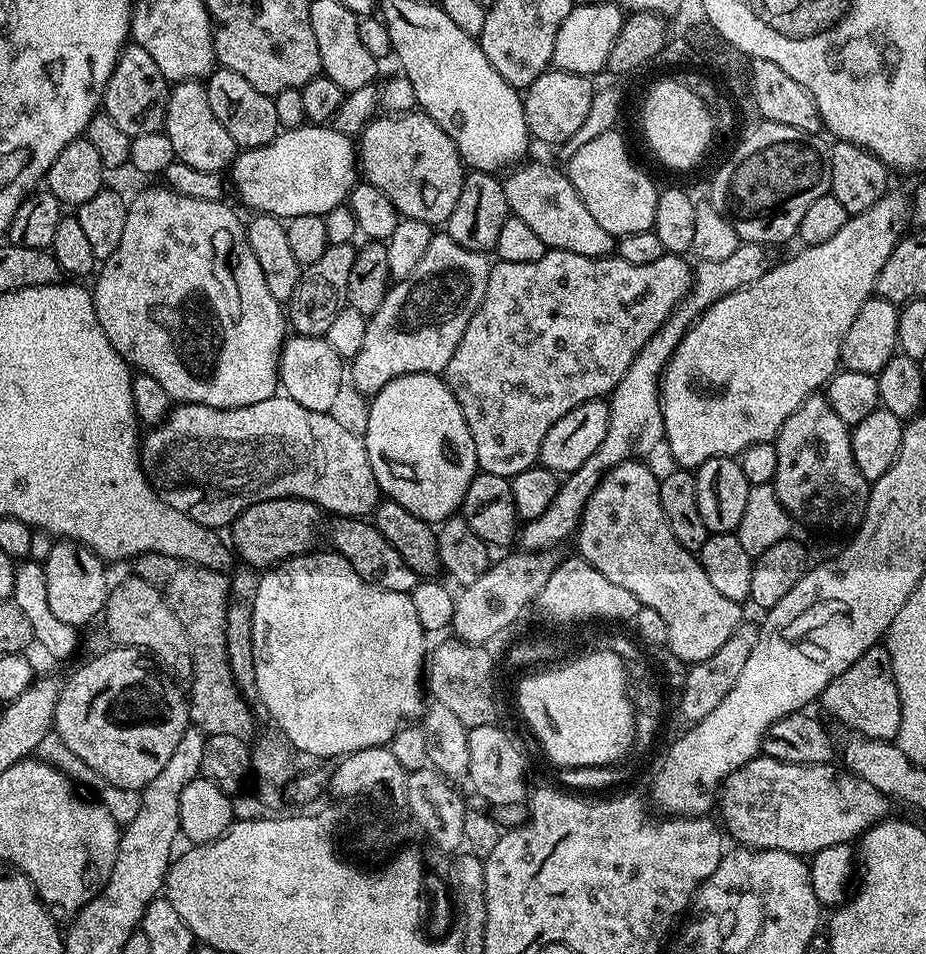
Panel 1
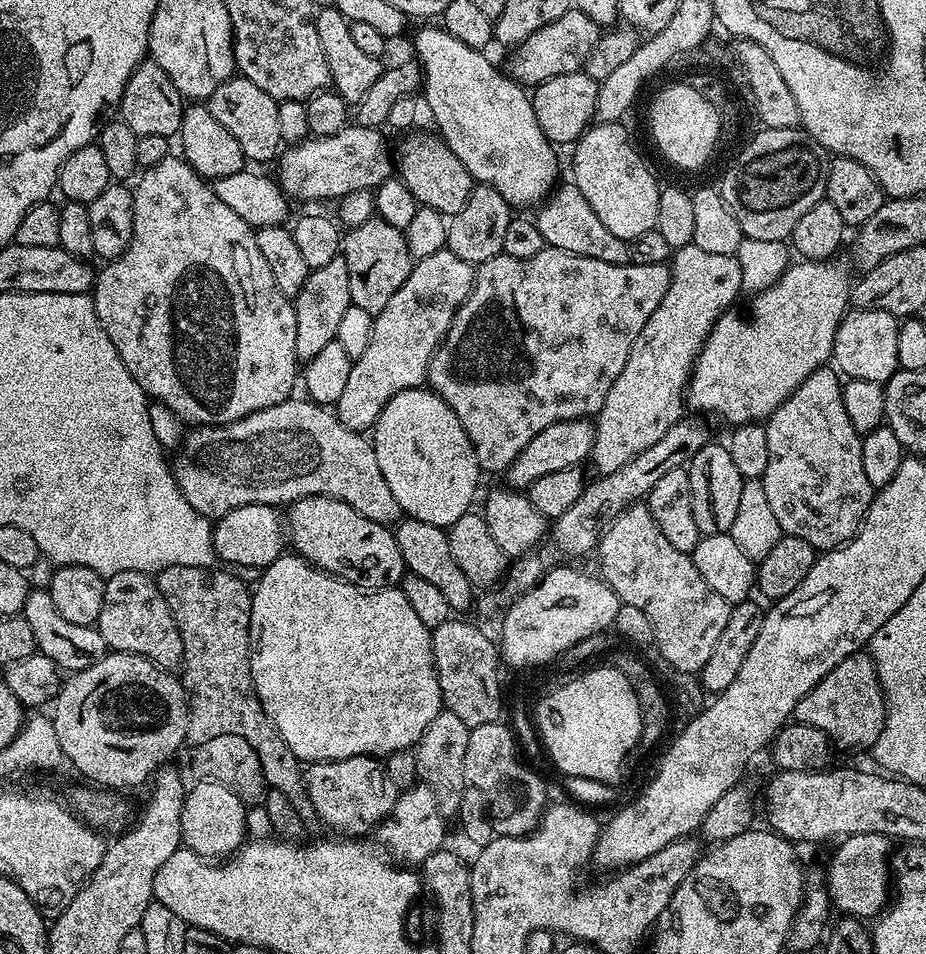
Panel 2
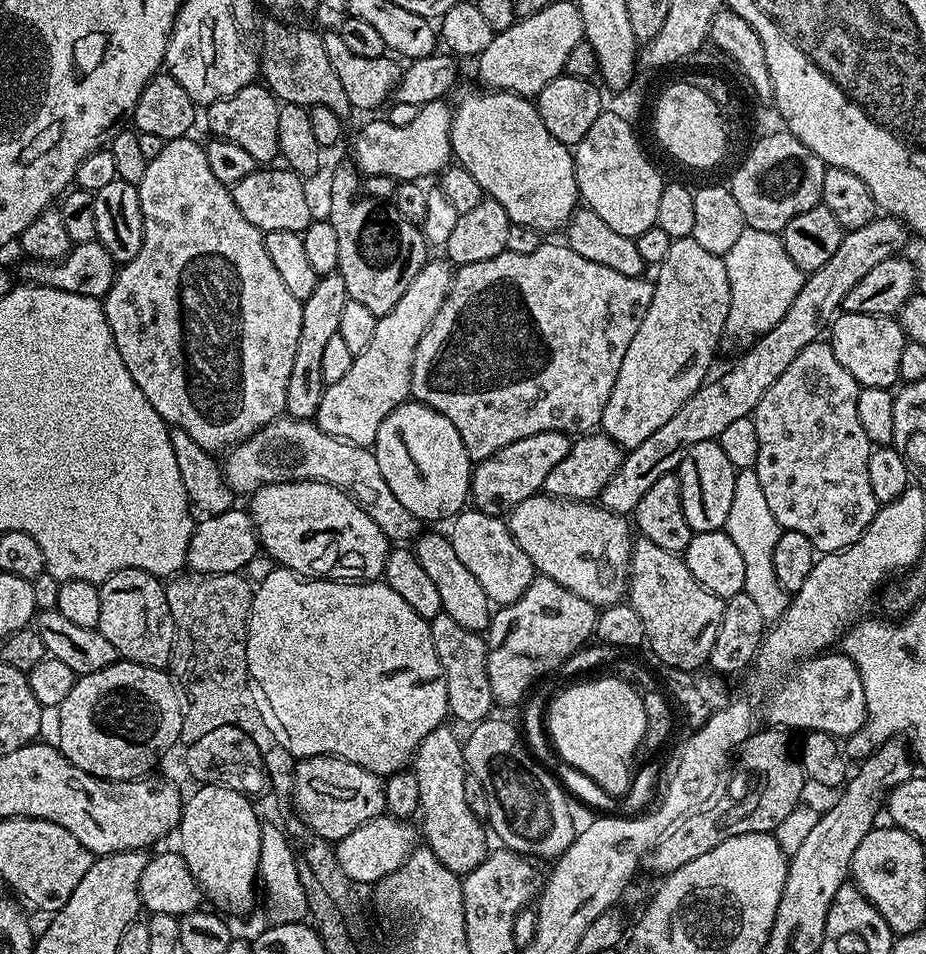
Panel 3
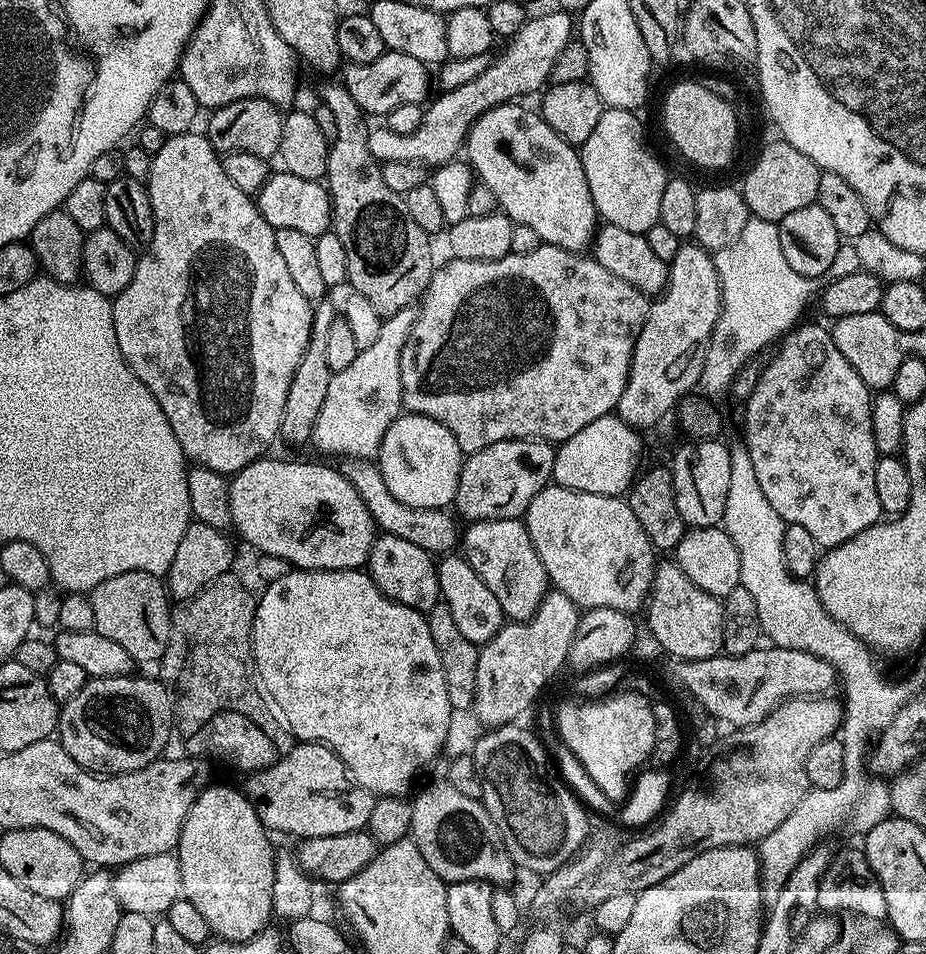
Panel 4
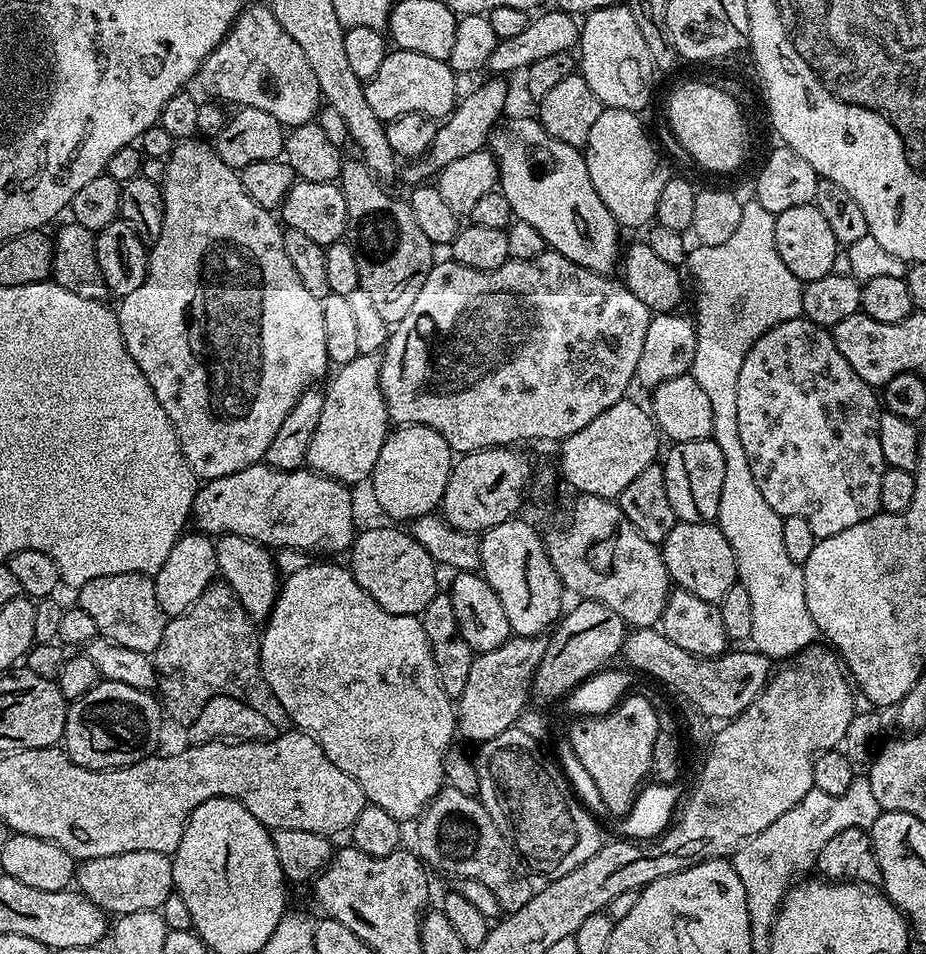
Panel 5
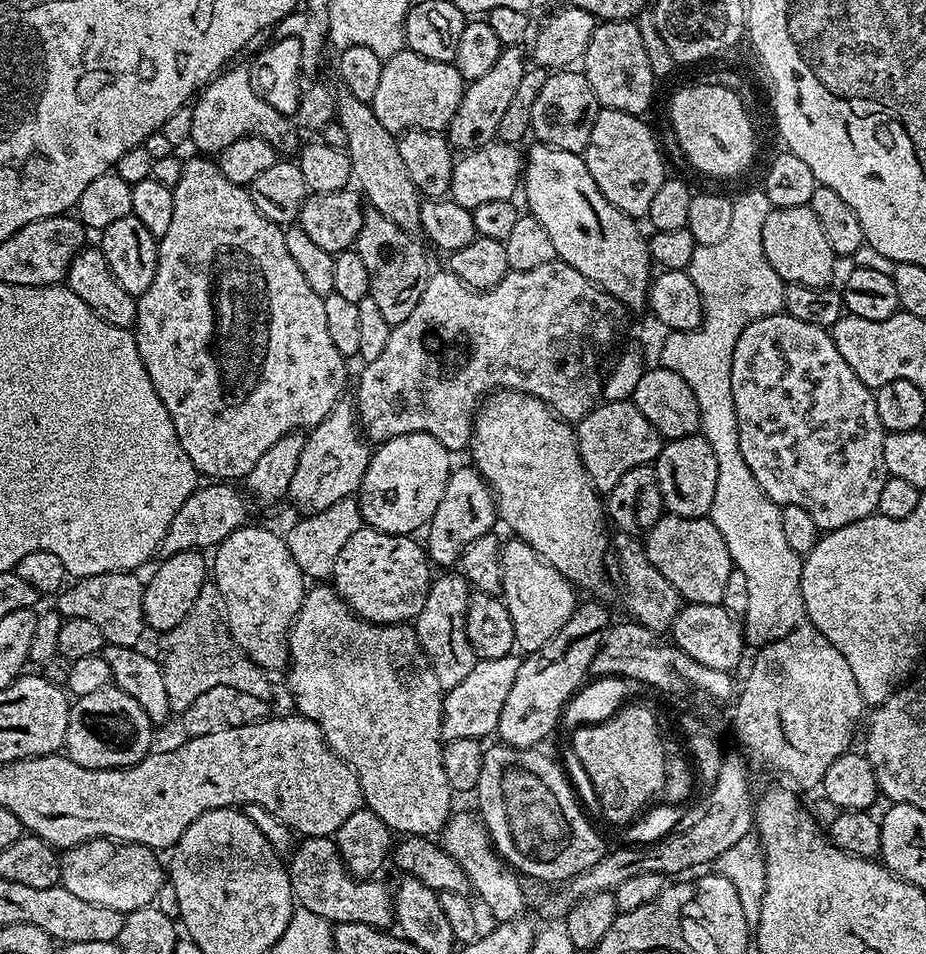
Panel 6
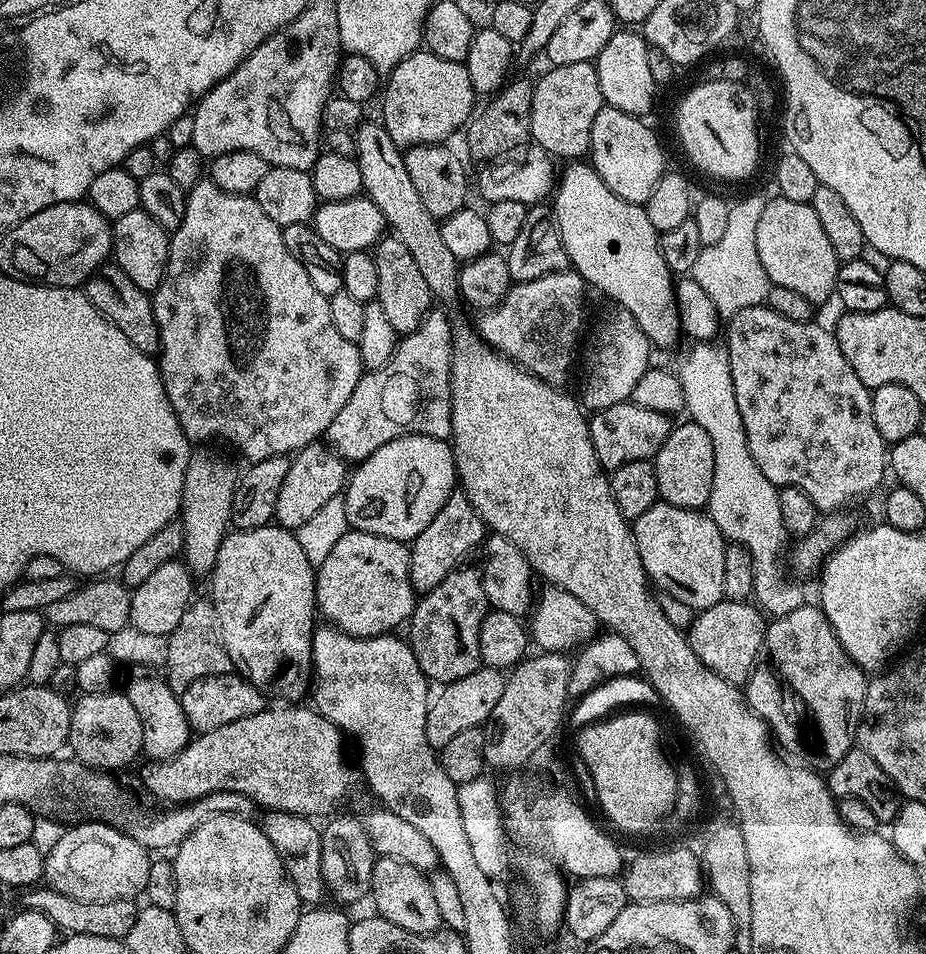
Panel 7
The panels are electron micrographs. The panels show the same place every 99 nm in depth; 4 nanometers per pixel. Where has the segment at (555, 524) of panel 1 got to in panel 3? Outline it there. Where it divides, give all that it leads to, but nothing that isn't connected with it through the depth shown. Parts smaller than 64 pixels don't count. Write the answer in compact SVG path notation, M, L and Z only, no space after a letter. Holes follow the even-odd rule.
M693 236L672 241L670 250L666 250L666 258L662 258L655 272L650 306L640 319L634 338L630 338L630 347L622 358L618 378L614 378L614 388L610 390L610 398L606 398L599 423L603 435L609 436L624 450L646 442L646 438L650 438L658 426L670 422L670 418L674 418L674 414L678 414L678 410L682 410L685 402L705 383L716 343L724 336L730 310L730 278L726 274L724 258L698 246Z

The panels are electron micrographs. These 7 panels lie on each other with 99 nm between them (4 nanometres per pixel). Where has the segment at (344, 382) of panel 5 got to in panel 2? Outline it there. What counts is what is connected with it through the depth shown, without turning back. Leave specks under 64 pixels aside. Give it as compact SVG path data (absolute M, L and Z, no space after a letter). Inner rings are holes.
M447 250L413 263L412 272L406 282L402 282L398 294L394 294L394 298L386 302L386 310L373 319L370 346L366 346L362 358L353 360L342 398L334 405L335 416L346 427L367 433L394 394L421 387L427 381L428 360L450 330L454 314L471 294L475 282L473 265L462 262L458 254Z

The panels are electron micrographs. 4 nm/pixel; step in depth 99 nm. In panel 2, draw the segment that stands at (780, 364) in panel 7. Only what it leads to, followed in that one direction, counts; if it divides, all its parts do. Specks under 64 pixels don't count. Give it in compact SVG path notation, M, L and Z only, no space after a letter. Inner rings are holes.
M831 367L814 370L802 386L778 406L764 424L769 465L762 477L766 499L772 512L778 517L781 533L803 538L818 550L841 548L860 533L860 524L872 504L874 489L866 482L866 470L862 470L861 433L854 430L846 406L842 406L842 380Z

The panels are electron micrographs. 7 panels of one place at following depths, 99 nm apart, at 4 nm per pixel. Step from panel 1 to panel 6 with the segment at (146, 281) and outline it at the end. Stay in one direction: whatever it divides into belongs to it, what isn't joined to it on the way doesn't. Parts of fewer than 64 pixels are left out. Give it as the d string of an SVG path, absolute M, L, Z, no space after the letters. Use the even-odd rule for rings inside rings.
M200 154L193 155L193 157L193 160L190 160L190 158L184 160L182 178L178 178L178 186L172 189L174 215L172 221L170 221L170 227L166 230L166 234L159 237L158 240L158 270L154 274L154 282L150 282L147 290L137 299L134 335L142 366L146 366L146 374L150 374L150 382L154 382L154 390L158 394L158 398L162 398L162 406L166 406L166 410L174 422L174 430L178 434L178 442L182 442L182 450L186 450L186 454L190 454L190 462L194 462L197 473L201 477L208 476L204 478L211 478L216 482L236 482L239 476L240 479L248 477L250 470L254 470L254 462L258 462L258 458L262 458L262 454L266 454L266 450L270 450L270 446L274 446L274 442L278 442L278 438L282 438L286 434L297 430L311 430L316 427L318 422L322 422L326 418L326 414L330 414L330 410L334 410L334 406L345 395L344 387L348 384L349 361L342 354L338 354L333 340L330 339L330 333L326 326L324 297L314 294L314 290L310 290L310 285L306 283L306 277L302 275L302 270L298 270L298 265L295 264L294 258L290 258L290 253L286 251L284 228L267 220L258 210L258 206L254 206L251 191L243 184L230 182L230 178L226 178L222 174L220 165L215 159L205 158Z

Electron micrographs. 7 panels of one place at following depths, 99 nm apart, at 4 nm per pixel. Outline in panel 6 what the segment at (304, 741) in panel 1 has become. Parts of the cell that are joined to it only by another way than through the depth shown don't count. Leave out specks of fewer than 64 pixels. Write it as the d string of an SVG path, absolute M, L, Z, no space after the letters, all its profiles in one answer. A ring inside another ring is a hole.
M320 582L315 586L309 587L304 594L304 601L300 607L300 613L296 615L296 621L292 624L292 633L288 636L288 688L292 691L292 700L296 703L295 711L307 720L313 720L322 730L324 741L329 748L355 772L360 789L364 795L364 804L386 826L392 829L393 833L403 835L408 838L432 838L444 828L445 822L454 811L452 799L454 793L450 782L446 782L446 770L442 770L442 710L444 709L444 692L440 687L438 678L434 678L434 670L422 650L422 646L416 637L415 627L403 624L371 624L368 620L362 620L354 612L349 612L348 603L343 600L336 589L327 583Z

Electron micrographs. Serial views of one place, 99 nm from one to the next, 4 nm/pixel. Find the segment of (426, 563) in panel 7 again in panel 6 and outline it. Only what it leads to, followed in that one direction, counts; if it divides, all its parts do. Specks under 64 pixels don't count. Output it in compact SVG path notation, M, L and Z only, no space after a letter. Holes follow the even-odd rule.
M474 466L468 468L453 467L448 473L446 494L442 494L442 502L438 502L438 510L434 510L431 520L426 525L428 540L426 551L433 565L455 565L464 553L464 548L474 542L474 538L482 538L482 534L493 531L498 524L496 502L488 481L480 477L480 472Z

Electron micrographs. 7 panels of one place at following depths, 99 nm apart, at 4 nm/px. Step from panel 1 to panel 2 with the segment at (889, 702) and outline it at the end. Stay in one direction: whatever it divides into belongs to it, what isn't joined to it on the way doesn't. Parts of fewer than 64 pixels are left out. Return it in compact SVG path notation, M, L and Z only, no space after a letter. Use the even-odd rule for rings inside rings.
M867 651L850 654L850 658L842 658L802 702L798 702L794 713L795 723L818 726L827 734L837 749L864 748L871 750L878 742L886 722L886 706L884 691L878 678L878 670L874 666L871 655Z

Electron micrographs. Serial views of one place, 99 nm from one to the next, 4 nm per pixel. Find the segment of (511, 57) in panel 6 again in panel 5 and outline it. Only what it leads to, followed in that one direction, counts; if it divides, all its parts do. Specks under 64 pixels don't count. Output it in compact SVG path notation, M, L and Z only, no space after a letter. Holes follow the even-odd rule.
M488 78L485 84L477 86L473 92L468 92L459 97L458 103L452 113L437 127L436 137L427 153L399 169L399 179L404 179L408 186L420 186L431 181L450 162L457 158L466 158L469 154L485 151L489 147L492 133L501 123L500 115L508 104L508 84L504 78Z

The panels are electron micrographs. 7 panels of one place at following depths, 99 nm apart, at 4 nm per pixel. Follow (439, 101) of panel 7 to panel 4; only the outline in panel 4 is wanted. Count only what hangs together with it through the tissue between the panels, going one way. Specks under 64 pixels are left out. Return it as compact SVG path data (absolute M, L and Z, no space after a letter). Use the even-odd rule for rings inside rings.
M385 50L374 62L345 63L342 68L343 72L344 88L350 90L350 98L354 98L354 102L358 102L360 109L369 117L380 116L380 118L384 118L387 117L390 110L394 110L398 106L403 104L423 105L429 99L429 65L418 62L418 58L410 58L410 54L398 54Z

